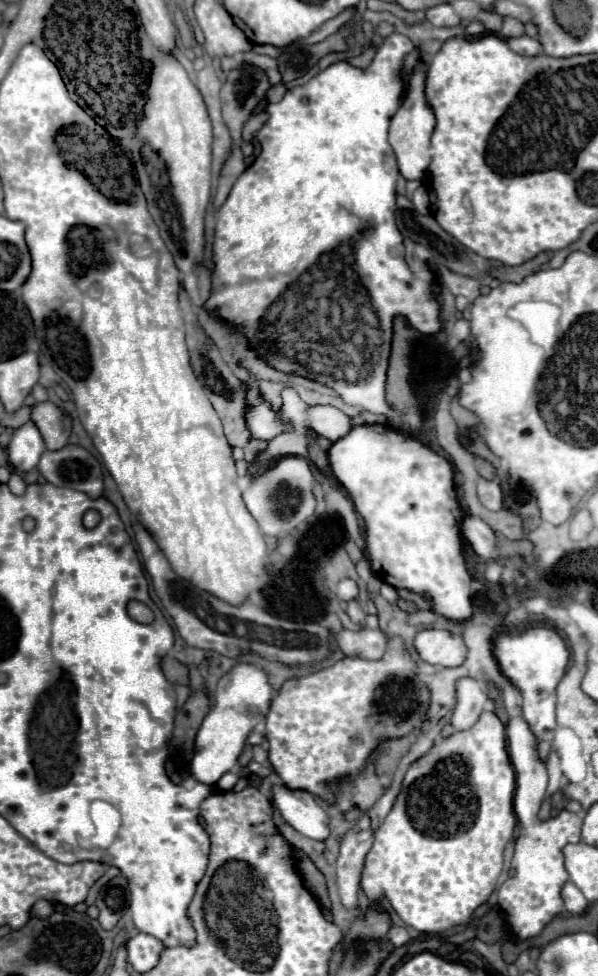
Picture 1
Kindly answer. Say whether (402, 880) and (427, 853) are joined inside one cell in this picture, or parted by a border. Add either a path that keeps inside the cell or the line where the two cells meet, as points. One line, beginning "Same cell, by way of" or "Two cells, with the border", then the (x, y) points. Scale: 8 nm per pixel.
Same cell, by way of (401, 875), (418, 868), (421, 854)

